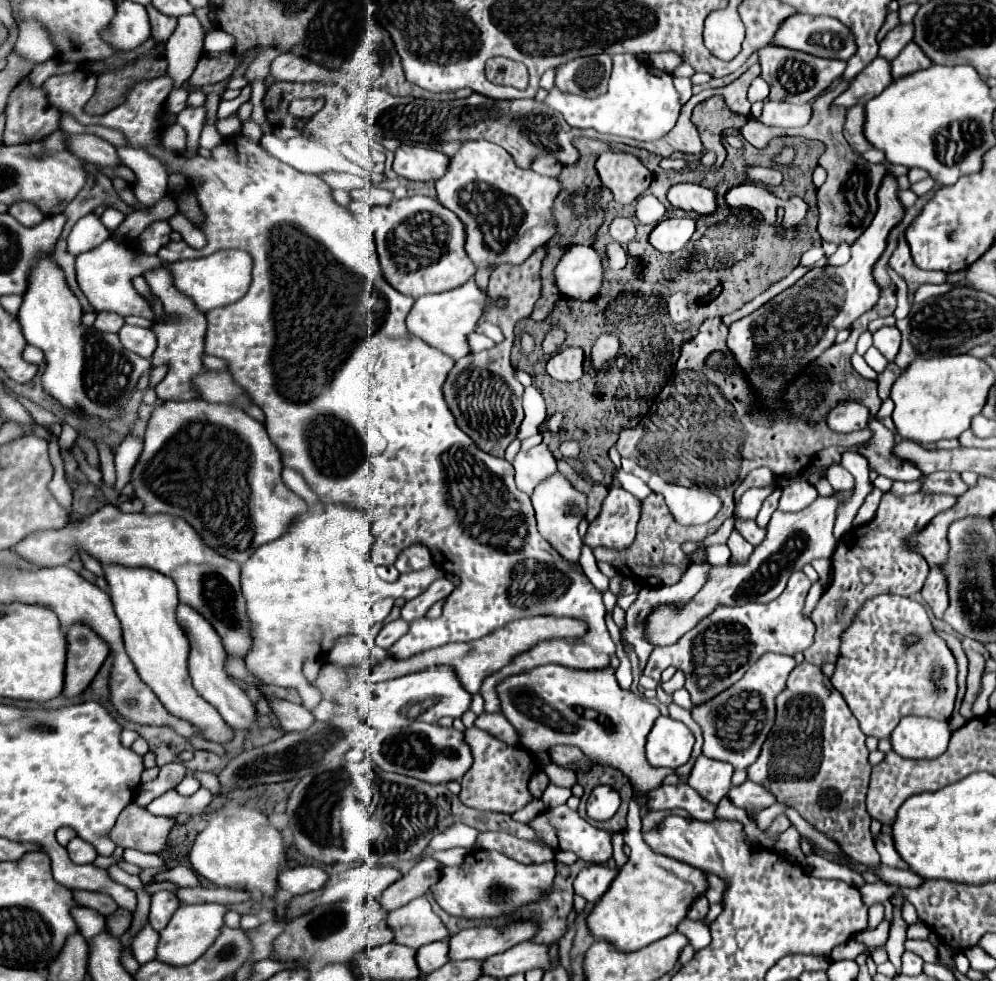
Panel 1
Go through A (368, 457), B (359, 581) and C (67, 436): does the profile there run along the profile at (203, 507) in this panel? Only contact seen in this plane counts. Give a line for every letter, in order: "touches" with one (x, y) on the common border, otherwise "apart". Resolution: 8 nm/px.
A: touches (273, 444)
B: touches (273, 540)
C: apart

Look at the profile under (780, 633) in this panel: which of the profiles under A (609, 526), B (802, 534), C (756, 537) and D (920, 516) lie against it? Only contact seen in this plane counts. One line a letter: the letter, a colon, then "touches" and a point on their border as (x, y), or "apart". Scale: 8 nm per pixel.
A: apart
B: touches (730, 606)
C: apart
D: touches (813, 635)

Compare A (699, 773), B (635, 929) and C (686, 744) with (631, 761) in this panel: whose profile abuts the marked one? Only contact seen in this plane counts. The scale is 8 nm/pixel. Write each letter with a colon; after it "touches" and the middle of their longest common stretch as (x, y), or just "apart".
A: apart
B: touches (638, 800)
C: touches (644, 750)

